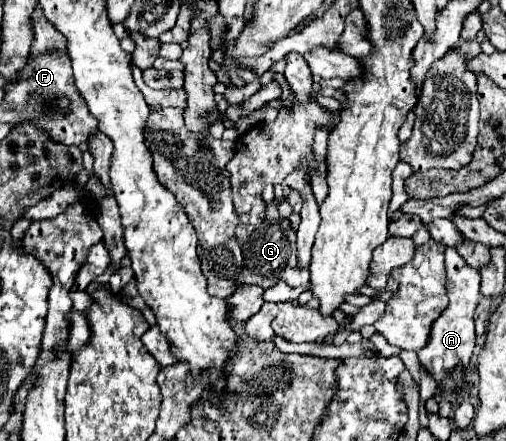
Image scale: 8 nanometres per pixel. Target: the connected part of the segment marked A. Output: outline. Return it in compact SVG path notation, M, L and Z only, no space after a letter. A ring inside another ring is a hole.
M455 249L445 251L445 265L447 265L447 279L449 279L449 305L441 313L441 317L437 317L437 321L433 321L433 329L429 333L429 345L425 345L425 349L421 349L417 353L425 371L437 381L437 391L433 393L433 399L439 405L439 415L441 417L451 415L451 403L441 397L443 395L443 381L453 375L455 367L465 369L469 359L471 359L471 353L473 353L473 347L475 347L473 311L475 311L477 303L481 301L481 291L479 291L481 275L479 275L479 271L469 267L465 263L465 259Z

